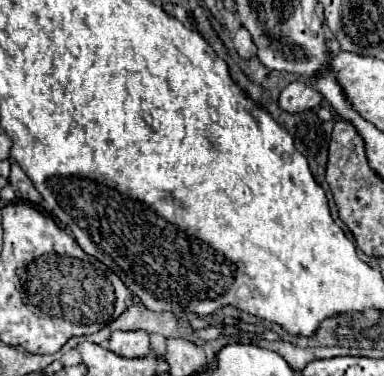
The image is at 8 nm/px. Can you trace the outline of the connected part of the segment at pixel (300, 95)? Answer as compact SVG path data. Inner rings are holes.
M292 82L282 90L278 102L282 110L290 114L300 114L304 110L320 106L322 94L304 82Z

